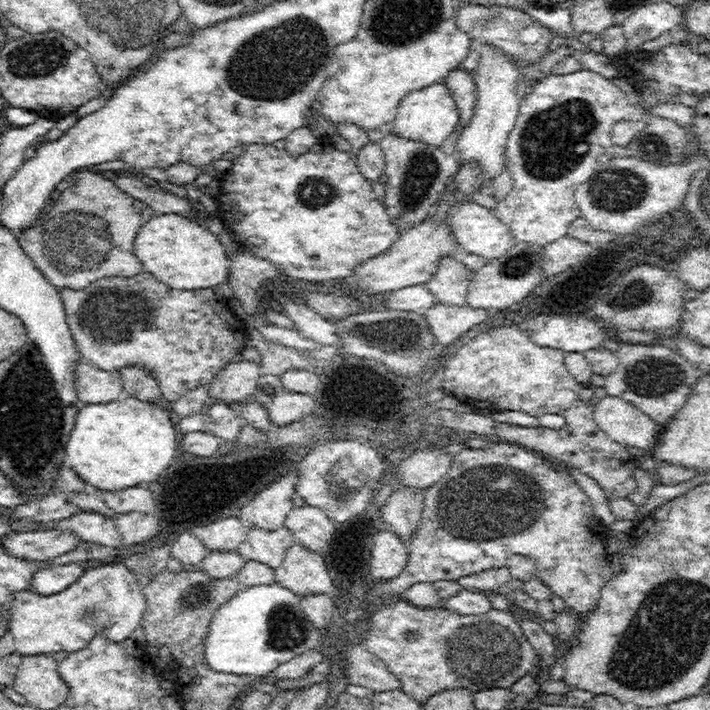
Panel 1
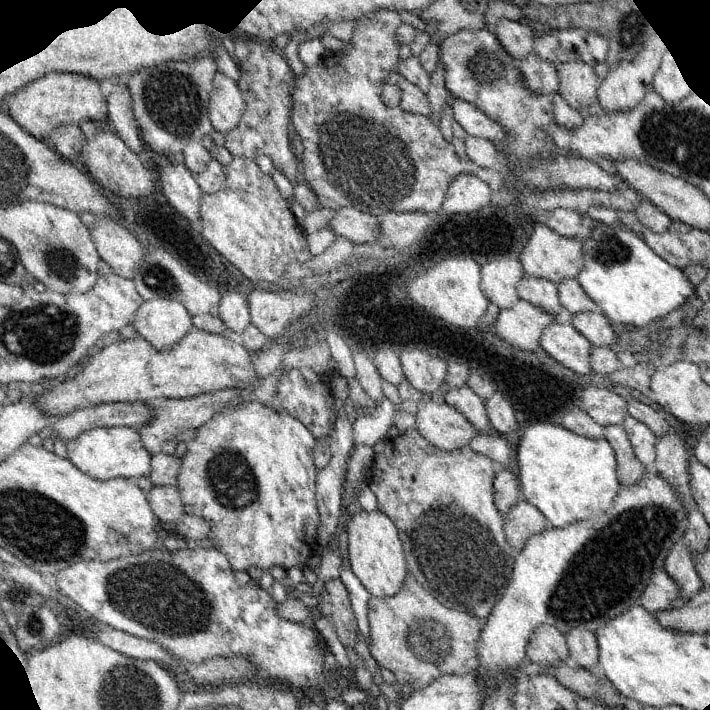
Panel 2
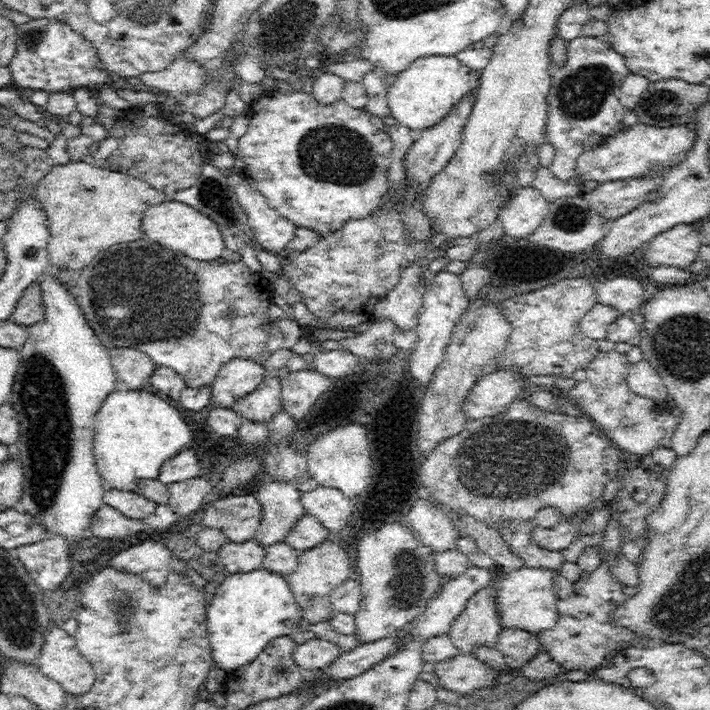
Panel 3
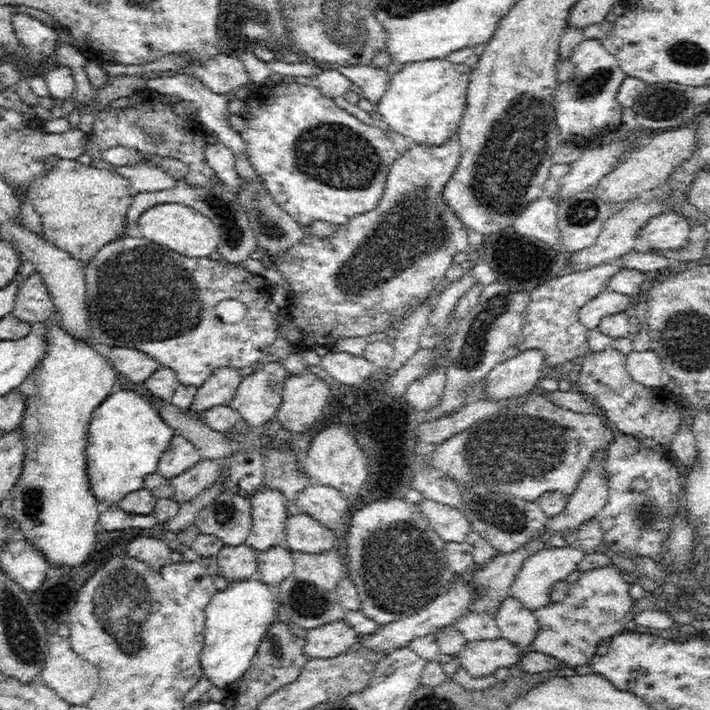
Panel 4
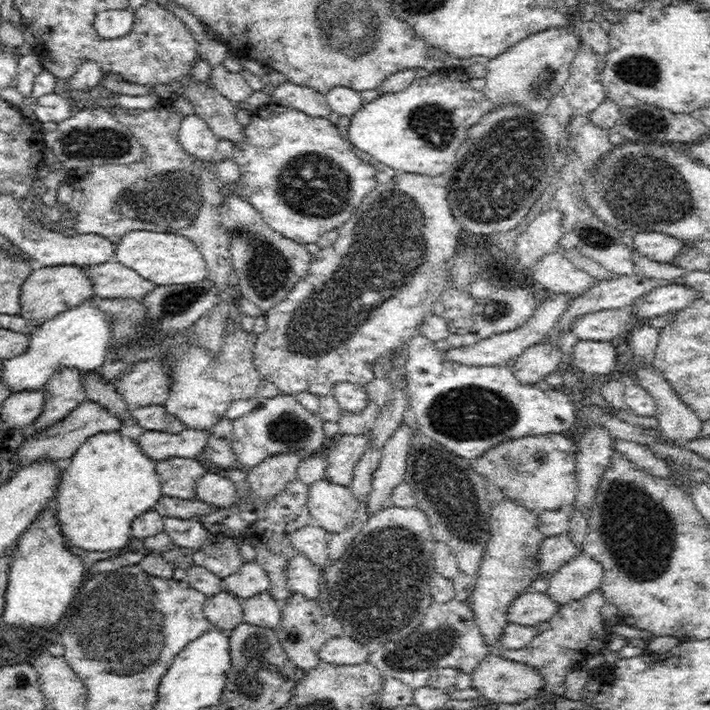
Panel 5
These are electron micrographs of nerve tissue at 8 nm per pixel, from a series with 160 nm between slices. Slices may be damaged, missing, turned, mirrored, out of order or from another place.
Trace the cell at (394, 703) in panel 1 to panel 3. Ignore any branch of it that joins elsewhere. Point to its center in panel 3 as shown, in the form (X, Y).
(464, 674)

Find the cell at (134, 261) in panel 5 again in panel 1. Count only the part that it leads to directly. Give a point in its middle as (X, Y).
(177, 252)

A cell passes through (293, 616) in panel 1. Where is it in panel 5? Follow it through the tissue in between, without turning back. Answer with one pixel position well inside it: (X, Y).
(197, 677)

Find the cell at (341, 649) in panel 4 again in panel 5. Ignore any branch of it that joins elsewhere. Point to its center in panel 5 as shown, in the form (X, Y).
(338, 651)

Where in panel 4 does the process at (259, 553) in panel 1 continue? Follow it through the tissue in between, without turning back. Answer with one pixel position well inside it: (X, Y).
(304, 533)

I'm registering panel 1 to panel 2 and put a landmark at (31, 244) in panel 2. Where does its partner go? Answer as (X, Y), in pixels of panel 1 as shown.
(644, 177)

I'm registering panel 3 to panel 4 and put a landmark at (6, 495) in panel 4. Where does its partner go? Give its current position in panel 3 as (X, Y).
(11, 497)

